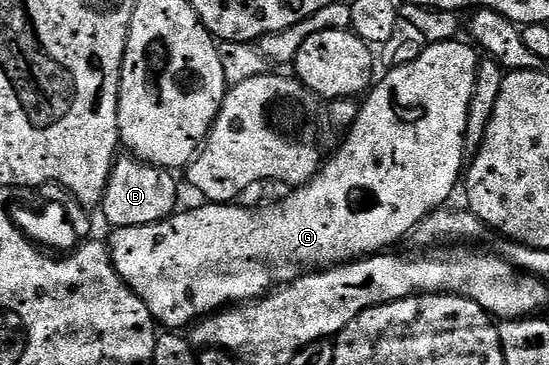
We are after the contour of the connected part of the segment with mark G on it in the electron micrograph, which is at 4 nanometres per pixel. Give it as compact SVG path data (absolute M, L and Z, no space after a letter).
M453 40L447 42L431 42L426 46L427 50L423 54L415 56L411 62L403 61L401 64L385 71L386 75L379 77L373 83L372 89L365 95L364 101L359 105L356 120L345 131L342 147L334 155L327 157L322 163L322 169L306 182L304 185L291 189L290 195L283 202L278 202L275 206L258 206L254 211L250 211L242 204L231 204L229 202L206 202L202 206L194 206L191 210L183 209L175 212L170 217L157 222L156 224L144 224L143 226L133 226L124 228L119 226L109 231L108 245L110 248L110 259L114 261L114 270L122 277L122 281L129 286L130 291L148 308L148 312L154 317L155 323L159 327L169 328L178 332L183 328L203 319L207 314L213 314L231 304L245 304L254 301L255 298L269 294L271 290L284 286L288 282L295 282L303 274L324 270L332 266L341 266L343 262L353 262L363 256L369 256L385 251L393 242L398 242L402 237L409 235L417 226L425 220L429 214L435 210L443 209L446 202L454 194L454 189L459 189L460 179L464 174L464 159L467 157L466 149L466 121L468 120L468 108L472 104L472 92L476 84L476 72L480 54L469 41L460 42Z

